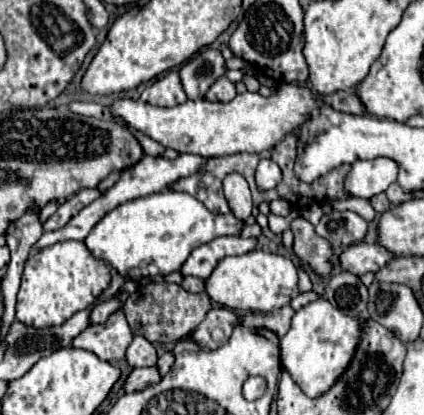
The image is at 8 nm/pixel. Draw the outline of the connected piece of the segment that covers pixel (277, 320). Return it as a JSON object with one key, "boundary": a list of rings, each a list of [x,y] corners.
{"boundary":[[[286,305],[272,313],[244,313],[242,323],[246,327],[266,327],[281,338],[288,332],[293,315],[292,307]]]}

